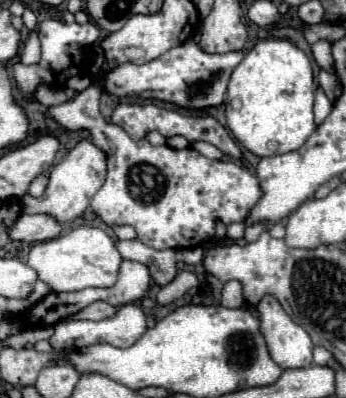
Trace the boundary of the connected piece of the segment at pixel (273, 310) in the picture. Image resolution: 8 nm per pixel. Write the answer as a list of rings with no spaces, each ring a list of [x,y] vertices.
[[[273,296],[257,304],[261,314],[261,332],[271,358],[281,368],[305,368],[313,364],[313,342],[309,334],[295,324]]]

